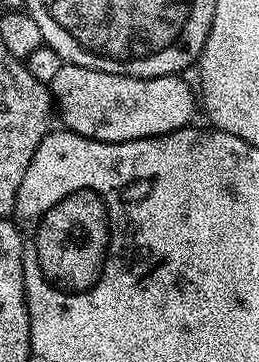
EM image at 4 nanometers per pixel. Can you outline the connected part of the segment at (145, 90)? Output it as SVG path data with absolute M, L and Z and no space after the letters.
M64 63L60 73L48 84L56 115L62 118L61 126L68 131L75 131L89 139L99 139L102 143L123 143L133 139L155 139L157 135L167 135L179 131L181 127L189 127L195 122L196 91L182 80L181 74L165 75L141 79L131 75L104 73L96 69L88 69L80 65Z

